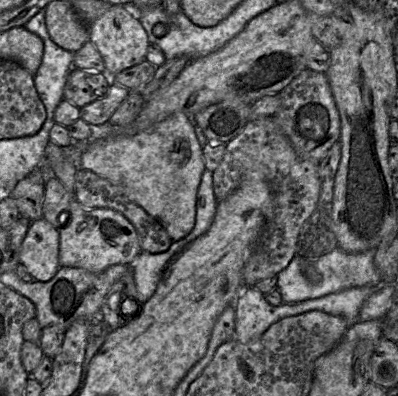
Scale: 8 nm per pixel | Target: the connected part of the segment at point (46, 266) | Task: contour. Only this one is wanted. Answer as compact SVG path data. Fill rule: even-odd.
M43 217L31 222L23 240L19 260L35 280L47 282L60 268L60 232Z

